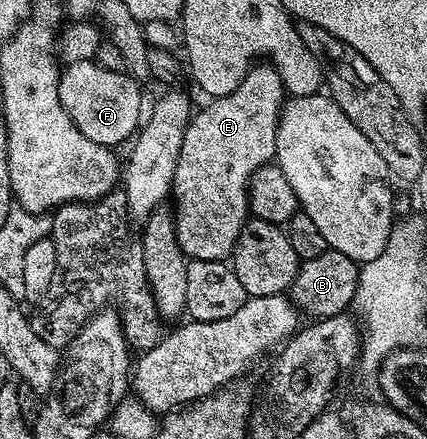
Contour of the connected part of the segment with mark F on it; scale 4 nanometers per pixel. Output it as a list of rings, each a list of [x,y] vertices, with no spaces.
[[[96,60],[68,63],[57,83],[59,100],[74,124],[95,144],[110,148],[117,148],[124,138],[132,139],[142,121],[141,90],[137,86],[138,79],[120,69],[101,66]]]

